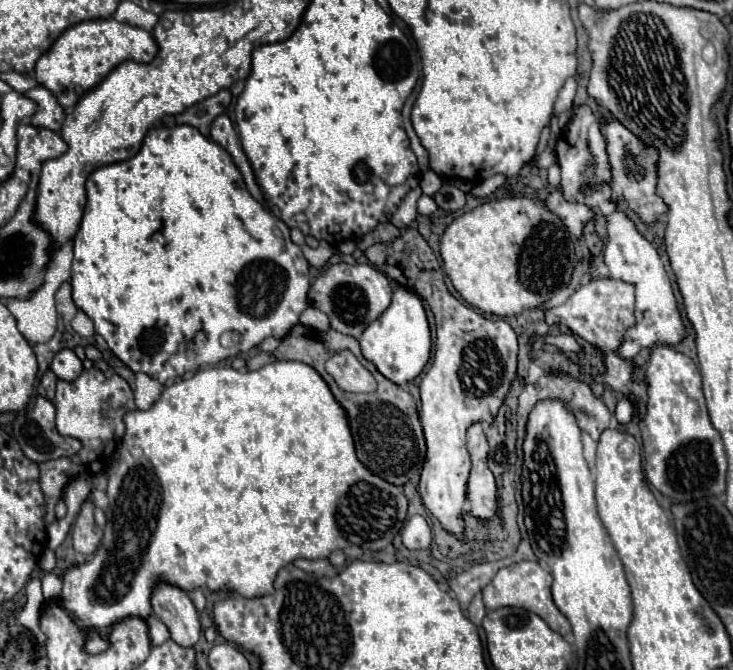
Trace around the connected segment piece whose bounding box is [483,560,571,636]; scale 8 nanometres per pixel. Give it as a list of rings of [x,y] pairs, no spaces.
[[[523,560],[523,562],[517,562],[517,564],[511,564],[511,566],[505,566],[497,572],[497,576],[483,588],[483,602],[485,602],[485,608],[489,610],[497,610],[497,608],[503,608],[503,606],[513,606],[513,608],[525,608],[529,612],[535,612],[537,616],[541,616],[551,630],[555,630],[557,634],[565,636],[567,632],[571,632],[571,626],[569,626],[569,620],[559,612],[559,608],[553,604],[553,598],[551,598],[551,582],[553,582],[553,576],[551,572],[547,572],[545,568],[541,568],[539,562],[529,562],[529,560]]]

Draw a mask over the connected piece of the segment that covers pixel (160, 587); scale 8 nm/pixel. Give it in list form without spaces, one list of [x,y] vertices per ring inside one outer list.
[[[157,582],[151,594],[153,616],[171,632],[171,640],[179,646],[195,646],[201,634],[199,614],[189,594],[169,582]]]

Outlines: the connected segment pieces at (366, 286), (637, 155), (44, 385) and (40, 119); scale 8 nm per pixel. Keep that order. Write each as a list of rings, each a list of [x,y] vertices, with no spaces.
[[[331,264],[325,266],[309,290],[309,304],[325,312],[331,320],[331,328],[341,334],[359,338],[367,324],[377,320],[391,302],[391,286],[385,274],[375,270],[369,264]]]
[[[605,118],[605,126],[601,126],[601,132],[607,138],[607,152],[609,152],[609,162],[613,168],[613,198],[617,200],[623,196],[629,202],[629,208],[635,210],[643,222],[655,222],[659,214],[667,212],[665,202],[657,196],[655,186],[657,186],[657,150],[645,146],[635,134],[625,130],[621,122]]]
[[[47,370],[47,372],[43,374],[39,386],[37,386],[37,392],[39,392],[43,398],[53,400],[53,398],[55,398],[55,382],[57,382],[57,376],[55,376],[51,370]]]
[[[37,86],[29,90],[27,96],[37,102],[37,112],[31,116],[31,124],[37,128],[59,132],[65,120],[65,110],[57,104],[53,94],[49,94],[49,90],[45,90],[43,86]]]

